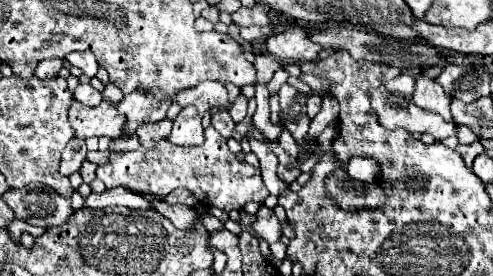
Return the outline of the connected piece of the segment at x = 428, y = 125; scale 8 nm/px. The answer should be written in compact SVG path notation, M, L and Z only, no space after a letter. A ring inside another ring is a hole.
M402 73L402 77L396 77L396 79L388 81L384 87L378 87L376 91L370 91L372 107L374 107L374 111L380 119L380 125L384 125L386 129L402 127L410 133L430 133L432 137L436 137L440 141L450 137L450 135L456 135L456 123L454 121L446 121L438 113L420 109L412 103L412 85L414 85L414 77L410 73Z

